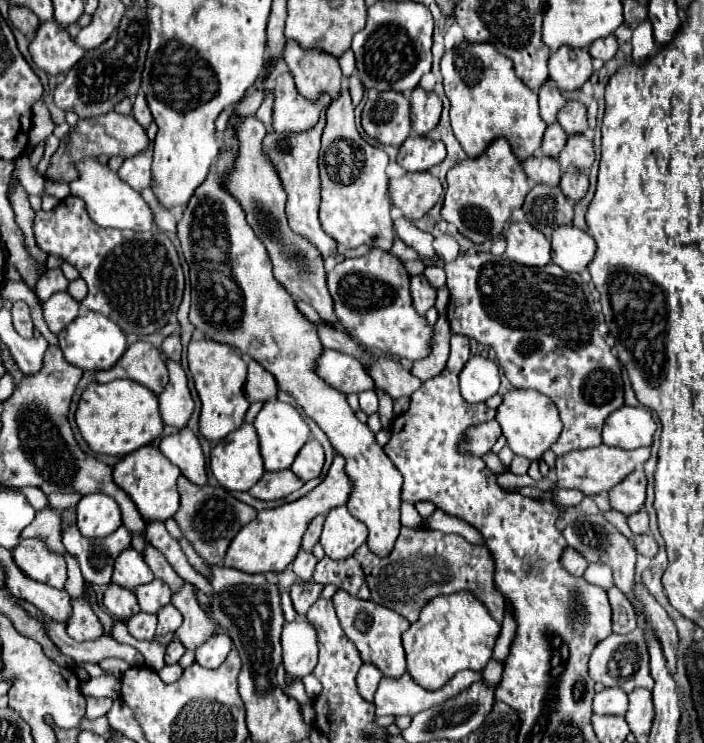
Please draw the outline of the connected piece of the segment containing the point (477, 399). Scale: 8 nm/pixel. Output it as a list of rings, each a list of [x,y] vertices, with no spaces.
[[[473,355],[459,373],[459,387],[467,403],[481,403],[497,393],[499,367],[483,355]]]

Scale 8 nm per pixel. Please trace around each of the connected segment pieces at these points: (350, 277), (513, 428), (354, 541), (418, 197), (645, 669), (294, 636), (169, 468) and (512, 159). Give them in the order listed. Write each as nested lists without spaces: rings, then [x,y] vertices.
[[[379,247],[371,249],[363,257],[343,259],[327,275],[329,293],[335,301],[335,313],[339,321],[359,343],[365,347],[375,347],[375,351],[387,351],[389,355],[399,355],[405,363],[413,363],[429,355],[429,343],[433,329],[427,325],[425,317],[415,315],[409,295],[409,273],[403,261],[399,261],[389,251]]]
[[[523,389],[507,391],[503,395],[501,405],[497,407],[495,419],[503,429],[509,449],[515,455],[523,455],[531,461],[539,459],[543,451],[547,451],[561,435],[561,419],[555,403],[551,403],[551,399],[547,399],[545,395],[539,395],[537,391],[523,391]]]
[[[339,507],[329,511],[321,535],[321,545],[325,555],[331,559],[347,559],[351,557],[363,543],[367,541],[367,527],[357,521],[347,507]]]
[[[429,171],[405,173],[399,179],[389,181],[391,203],[403,209],[405,217],[415,221],[421,219],[441,197],[441,181]]]
[[[635,629],[627,635],[609,635],[603,639],[589,659],[589,673],[591,677],[605,685],[605,687],[621,687],[625,693],[631,693],[637,687],[651,689],[653,679],[649,675],[649,655],[647,655],[647,643],[645,643],[645,631]]]
[[[305,619],[285,623],[281,645],[283,645],[283,665],[289,683],[295,681],[297,677],[309,675],[315,669],[317,639],[315,639],[315,629]]]
[[[155,445],[141,447],[139,451],[123,457],[113,469],[115,483],[133,499],[133,503],[145,523],[167,521],[169,517],[173,517],[177,513],[179,493],[177,493],[175,481],[179,475],[181,475],[181,471]]]
[[[501,137],[495,139],[483,155],[467,157],[447,171],[447,193],[441,215],[447,223],[455,225],[463,237],[483,243],[487,239],[499,237],[511,217],[511,211],[523,205],[523,199],[529,191],[531,185],[519,159],[513,155],[507,139]]]

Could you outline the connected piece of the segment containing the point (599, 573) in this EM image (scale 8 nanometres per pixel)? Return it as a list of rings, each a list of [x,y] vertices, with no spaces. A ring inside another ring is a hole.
[[[589,563],[587,571],[585,571],[585,579],[609,589],[613,585],[613,577],[611,577],[611,567],[607,567],[605,563]]]

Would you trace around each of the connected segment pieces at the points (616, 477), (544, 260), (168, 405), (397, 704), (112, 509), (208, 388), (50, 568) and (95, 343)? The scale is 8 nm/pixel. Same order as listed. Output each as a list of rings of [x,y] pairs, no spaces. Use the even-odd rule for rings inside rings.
[[[597,445],[589,447],[585,451],[571,451],[563,457],[557,457],[557,487],[559,489],[579,489],[585,495],[595,495],[601,491],[609,491],[613,485],[623,481],[631,471],[641,467],[649,459],[649,447],[643,449],[617,449],[617,447],[607,447],[607,445]]]
[[[527,221],[509,223],[505,231],[507,239],[507,257],[515,259],[515,263],[523,263],[529,267],[543,267],[551,261],[551,243],[549,239],[535,231]]]
[[[167,359],[167,369],[169,369],[169,385],[167,389],[159,395],[159,403],[161,403],[161,415],[163,415],[163,421],[165,425],[171,425],[171,427],[177,427],[177,429],[185,429],[191,415],[193,415],[193,409],[195,409],[195,403],[193,403],[193,397],[189,393],[189,387],[187,387],[187,377],[185,377],[185,371],[181,369],[179,363],[171,363]]]
[[[461,671],[447,683],[447,687],[441,687],[439,691],[427,691],[411,679],[411,675],[403,675],[403,679],[381,679],[379,689],[375,693],[375,707],[377,715],[409,715],[435,707],[437,703],[447,701],[449,697],[455,697],[461,689],[469,687],[471,683],[479,681],[481,673],[473,671]]]
[[[105,493],[83,495],[77,505],[77,525],[85,537],[111,535],[121,525],[119,505]]]
[[[191,339],[189,343],[189,369],[195,379],[195,389],[203,403],[199,427],[207,441],[217,443],[225,439],[231,431],[243,425],[249,401],[243,395],[243,383],[247,377],[245,361],[229,347],[211,339]]]
[[[25,539],[13,551],[15,565],[29,577],[51,587],[63,589],[67,581],[67,565],[61,555],[51,555],[39,539]]]
[[[89,311],[87,315],[77,317],[73,323],[69,323],[65,327],[63,335],[59,335],[59,345],[61,345],[65,359],[71,365],[75,365],[79,369],[101,371],[101,369],[113,367],[121,359],[121,355],[127,349],[127,337],[111,319],[107,319],[105,315]]]

